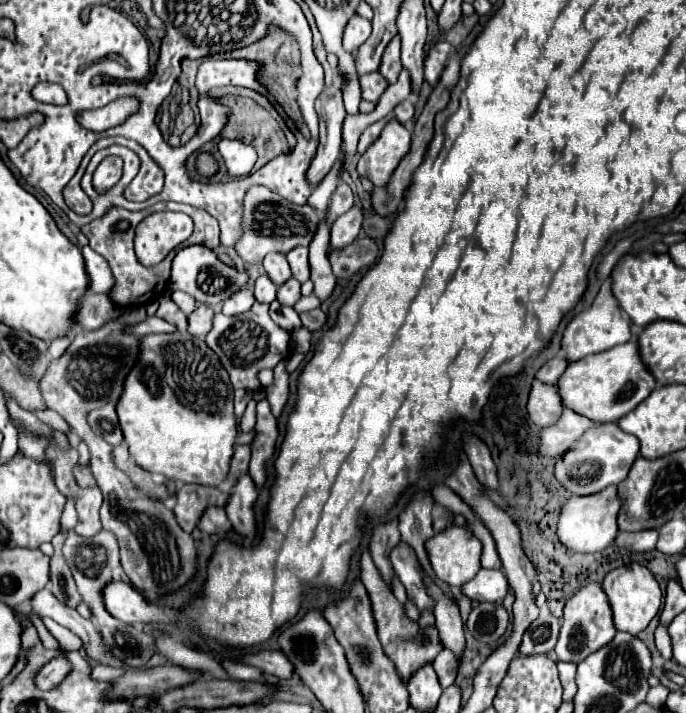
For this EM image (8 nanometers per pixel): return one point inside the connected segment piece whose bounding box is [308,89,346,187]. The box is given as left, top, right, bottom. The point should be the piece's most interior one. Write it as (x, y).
(331, 111)

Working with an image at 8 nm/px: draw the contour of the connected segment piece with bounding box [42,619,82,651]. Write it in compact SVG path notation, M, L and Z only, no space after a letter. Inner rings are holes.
M42 619L42 621L48 627L48 631L56 637L56 641L60 643L60 647L64 651L80 651L82 649L82 639L78 639L78 635L74 635L70 629L54 623L52 619Z

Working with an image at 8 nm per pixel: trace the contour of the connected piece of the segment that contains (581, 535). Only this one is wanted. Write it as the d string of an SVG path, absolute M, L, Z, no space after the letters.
M606 487L600 493L578 497L572 495L560 511L558 517L558 539L560 543L570 551L570 553L598 553L604 551L608 545L612 545L618 525L616 525L616 515L620 511L620 499L616 497L616 487Z

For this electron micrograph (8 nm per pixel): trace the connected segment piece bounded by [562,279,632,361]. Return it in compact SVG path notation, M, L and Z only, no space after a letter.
M606 279L598 297L594 299L594 305L590 309L574 315L574 319L566 325L564 337L562 337L562 349L566 353L566 359L578 361L586 355L602 353L602 351L612 349L614 345L626 343L626 341L630 341L630 337L632 337L630 335L630 323L622 317L622 311L610 293L610 279Z

